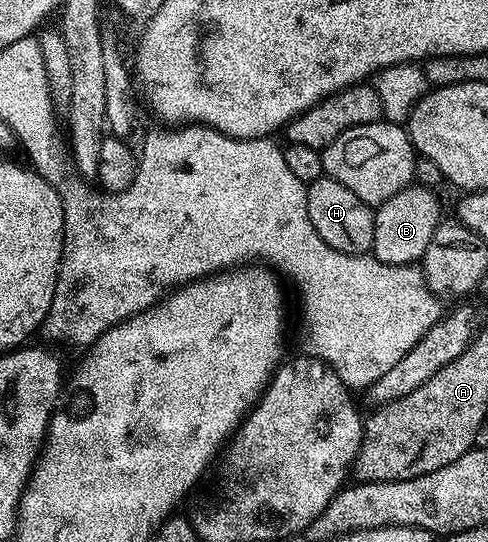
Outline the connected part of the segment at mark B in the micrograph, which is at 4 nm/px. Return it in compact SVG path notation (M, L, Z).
M412 184L397 192L397 196L382 202L375 210L371 254L390 266L409 266L418 263L425 248L429 248L429 240L433 240L433 232L441 221L439 196L436 191L429 190L426 186Z

